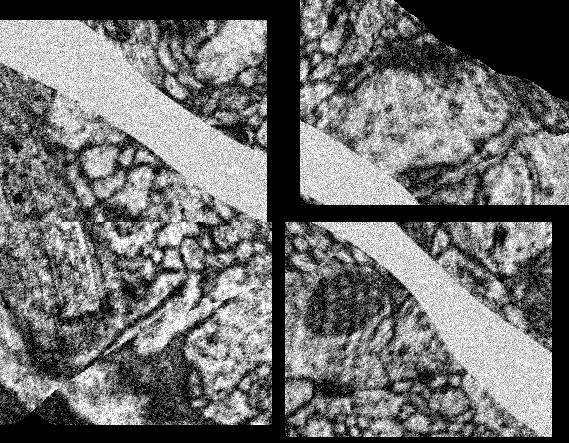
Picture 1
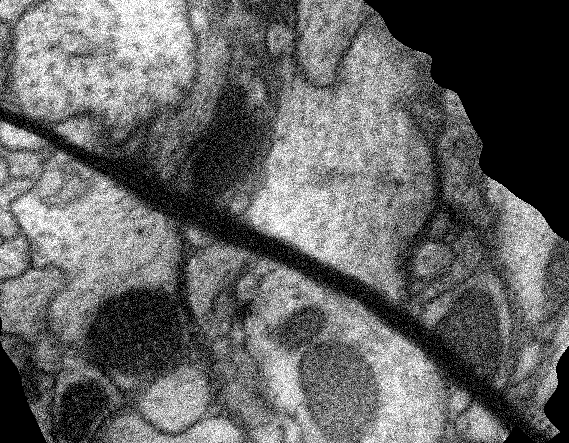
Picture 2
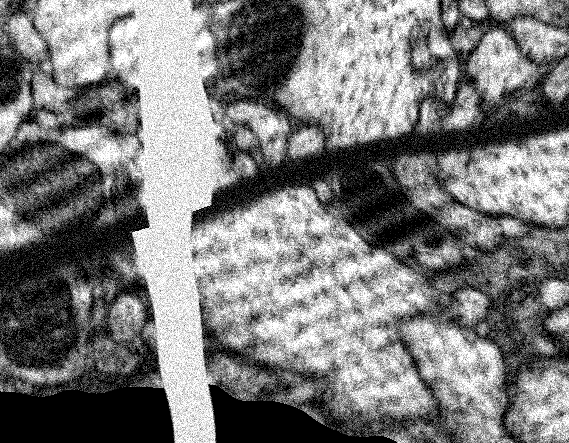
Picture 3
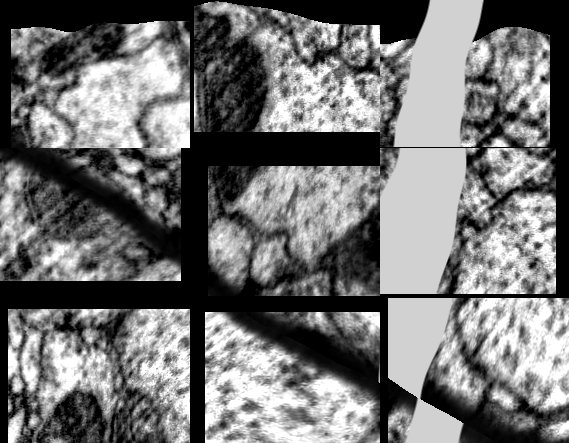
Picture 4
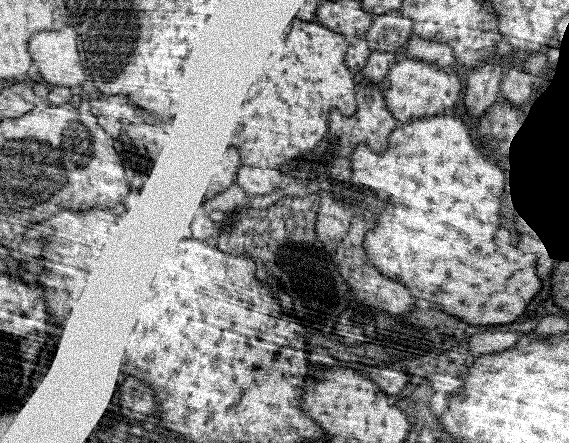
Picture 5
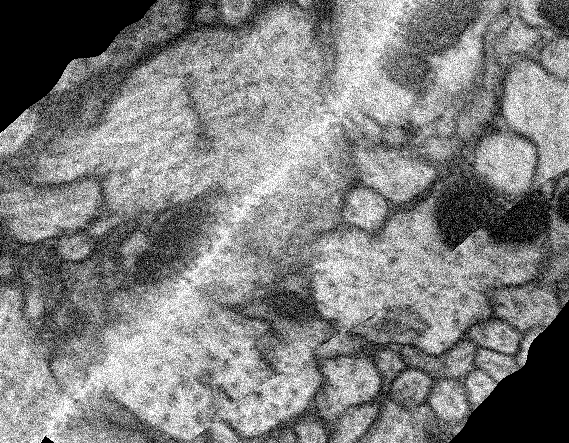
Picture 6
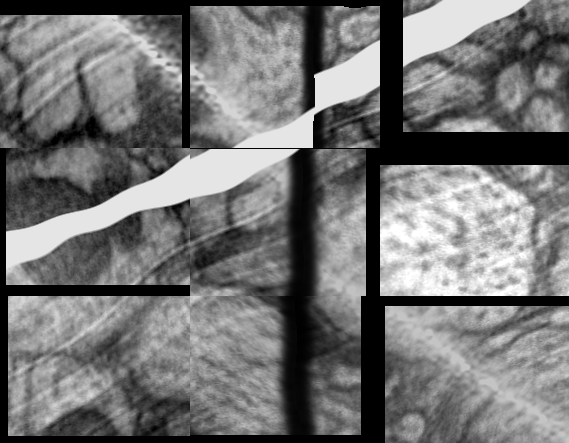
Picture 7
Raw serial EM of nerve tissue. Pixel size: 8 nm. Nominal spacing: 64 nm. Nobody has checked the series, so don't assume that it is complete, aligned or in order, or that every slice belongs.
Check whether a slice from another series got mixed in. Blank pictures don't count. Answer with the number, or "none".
1

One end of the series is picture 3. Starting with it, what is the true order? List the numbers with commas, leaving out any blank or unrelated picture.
3, 2, 6, 7, 4, 5

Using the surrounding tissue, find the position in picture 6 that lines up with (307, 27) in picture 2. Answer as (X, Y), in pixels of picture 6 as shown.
(46, 226)

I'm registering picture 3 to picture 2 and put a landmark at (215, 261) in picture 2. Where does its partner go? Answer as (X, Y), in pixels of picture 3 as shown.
(275, 149)

